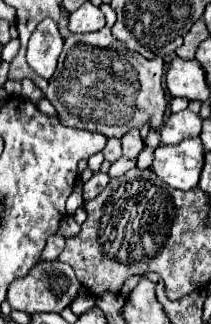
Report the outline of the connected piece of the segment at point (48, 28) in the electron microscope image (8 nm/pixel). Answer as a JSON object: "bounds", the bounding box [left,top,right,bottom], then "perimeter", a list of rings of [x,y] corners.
{"bounds":[27,18,63,78],"perimeter":[[[45,18],[29,38],[27,62],[43,78],[55,72],[59,55],[63,48],[63,37],[59,34],[55,20]]]}

